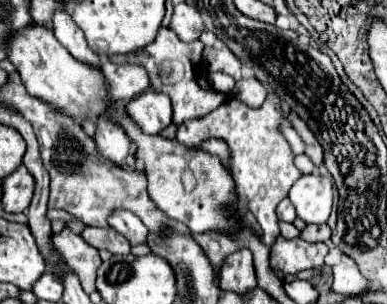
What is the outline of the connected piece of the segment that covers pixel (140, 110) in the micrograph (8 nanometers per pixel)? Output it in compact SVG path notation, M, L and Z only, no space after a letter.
M152 89L134 97L126 105L126 111L140 125L140 129L150 135L160 133L172 123L170 97L166 97L164 93L152 91Z

